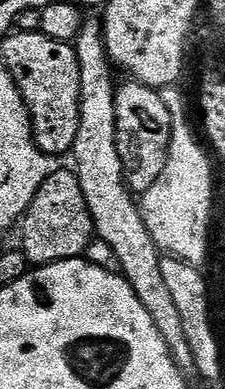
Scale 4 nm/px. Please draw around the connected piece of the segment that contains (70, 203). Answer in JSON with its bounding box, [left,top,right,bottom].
[23,167,96,266]

